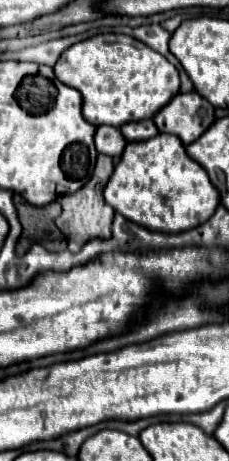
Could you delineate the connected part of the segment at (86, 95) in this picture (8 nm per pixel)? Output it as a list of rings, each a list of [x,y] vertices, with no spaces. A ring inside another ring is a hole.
[[[103,33],[91,39],[71,45],[53,67],[55,77],[81,91],[83,117],[99,125],[121,127],[127,121],[151,119],[163,105],[167,105],[179,93],[177,69],[157,51],[151,51],[145,43],[131,39],[129,35]]]

